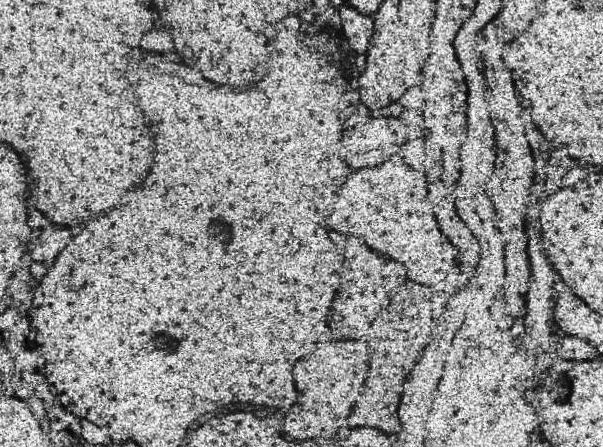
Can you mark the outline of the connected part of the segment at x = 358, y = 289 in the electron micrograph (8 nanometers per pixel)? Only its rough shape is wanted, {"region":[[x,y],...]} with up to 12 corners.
{"region":[[348,236],[328,312],[337,340],[363,340],[408,282],[405,267]]}

